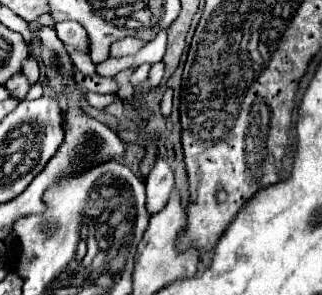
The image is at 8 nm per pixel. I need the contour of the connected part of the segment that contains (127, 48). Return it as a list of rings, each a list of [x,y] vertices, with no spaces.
[[[123,37],[121,41],[115,41],[111,45],[111,55],[115,57],[123,57],[123,55],[135,55],[137,51],[141,51],[147,43],[137,39],[137,37]]]

